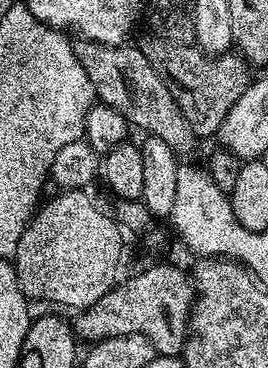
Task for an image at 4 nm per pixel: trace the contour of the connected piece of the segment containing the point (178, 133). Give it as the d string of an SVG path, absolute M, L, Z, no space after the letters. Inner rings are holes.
M81 38L75 39L73 45L76 58L80 66L84 66L84 74L88 74L88 82L92 82L95 97L101 103L120 110L128 123L137 131L139 128L142 134L168 142L174 152L185 154L193 150L196 143L193 130L188 126L180 106L176 106L168 86L160 74L156 74L152 62L144 58L141 48L130 42L104 45Z

